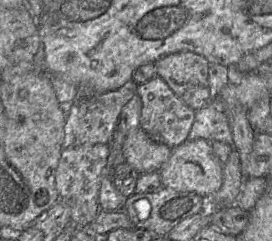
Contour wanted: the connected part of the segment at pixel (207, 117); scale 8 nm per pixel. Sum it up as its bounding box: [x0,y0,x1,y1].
[188,103,233,145]

